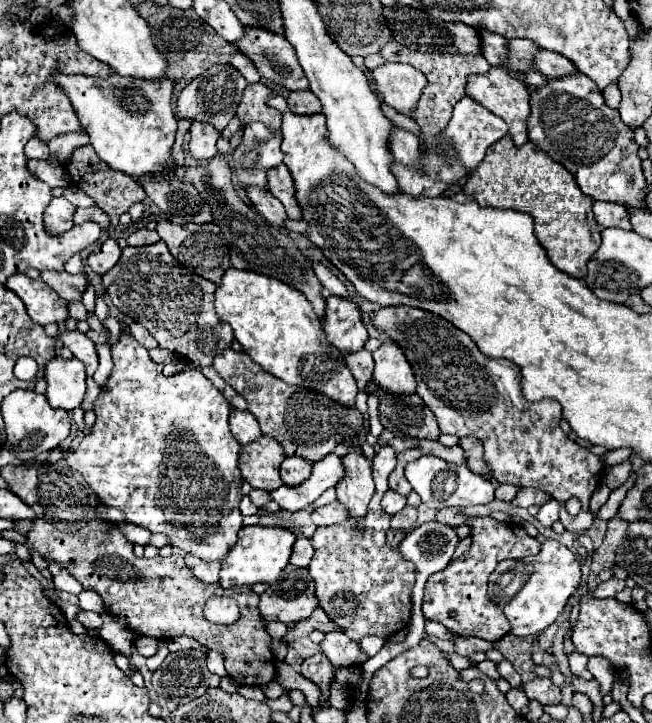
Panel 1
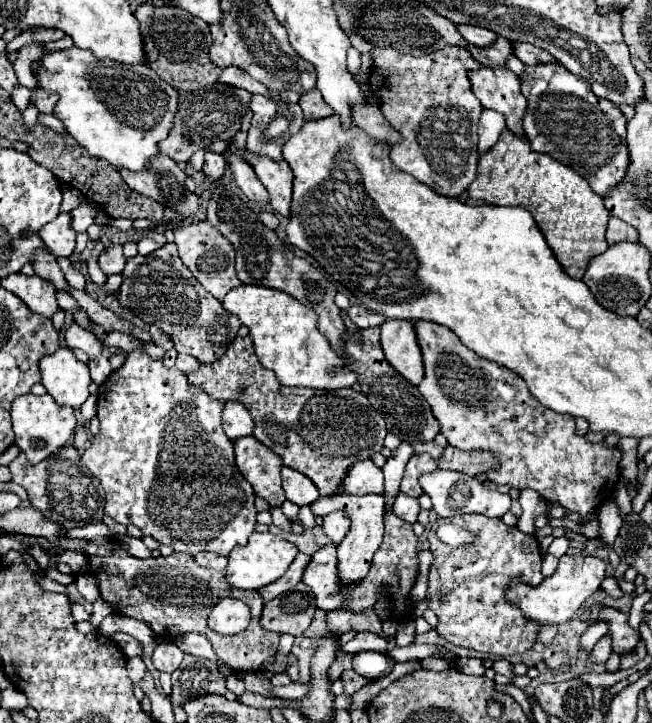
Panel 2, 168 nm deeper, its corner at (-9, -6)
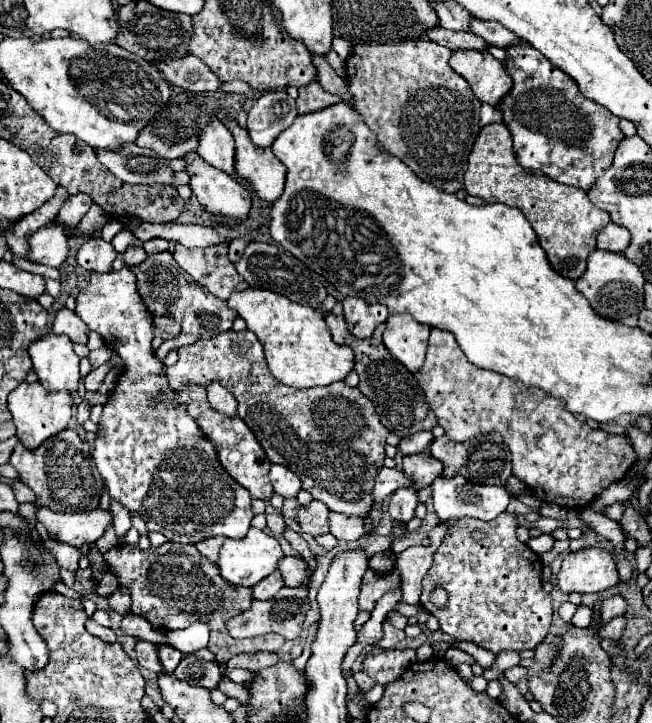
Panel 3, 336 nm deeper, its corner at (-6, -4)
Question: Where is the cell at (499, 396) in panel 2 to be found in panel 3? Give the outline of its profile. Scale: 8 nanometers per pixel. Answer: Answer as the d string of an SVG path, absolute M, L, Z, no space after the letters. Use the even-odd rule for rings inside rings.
M432 328L426 362L422 364L420 370L414 372L414 376L418 380L418 386L424 390L426 400L438 418L438 424L446 430L446 436L450 436L452 440L464 442L478 434L490 434L490 432L502 434L504 442L512 452L512 474L522 482L526 482L532 494L542 502L558 504L568 510L584 508L612 482L622 480L636 462L636 452L628 436L614 436L600 428L592 430L586 422L576 420L576 416L564 408L562 400L548 396L544 390L528 388L520 380L512 380L496 372L476 368L464 356L456 338L450 332Z

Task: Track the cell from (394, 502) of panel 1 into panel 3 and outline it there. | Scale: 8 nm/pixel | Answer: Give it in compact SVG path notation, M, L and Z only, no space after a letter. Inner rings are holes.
M402 488L402 490L396 490L392 496L390 496L390 502L388 502L388 512L394 520L402 520L402 522L408 522L414 518L414 510L418 506L418 496L412 488Z

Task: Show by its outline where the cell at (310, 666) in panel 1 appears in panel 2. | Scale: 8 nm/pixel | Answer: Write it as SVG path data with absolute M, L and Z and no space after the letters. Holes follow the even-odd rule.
M343 670L341 680L343 680L343 690L345 690L347 696L353 696L367 682L367 678L363 678L361 674L357 674L355 670Z

